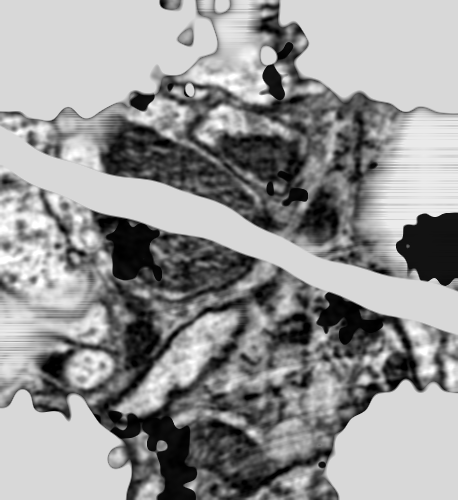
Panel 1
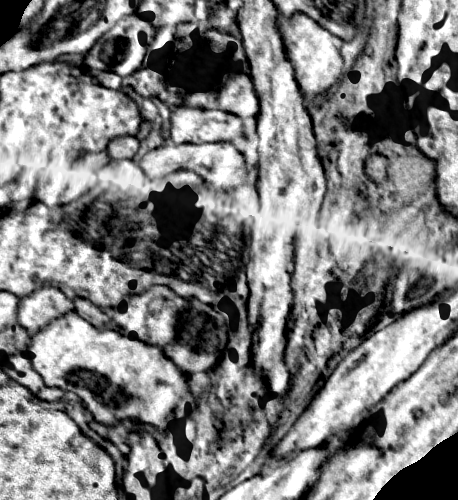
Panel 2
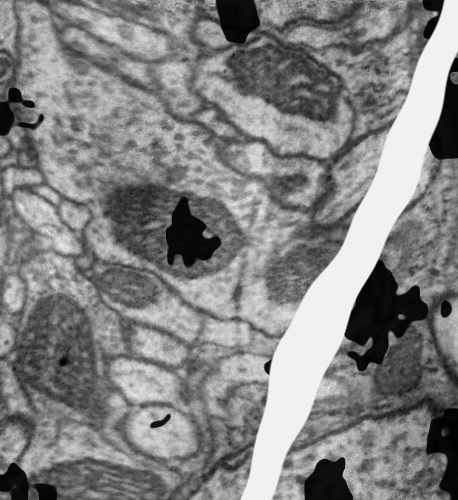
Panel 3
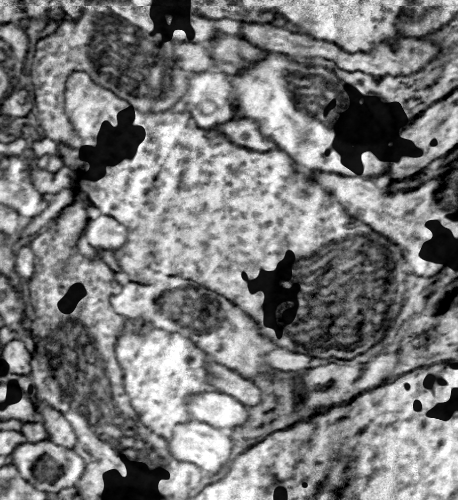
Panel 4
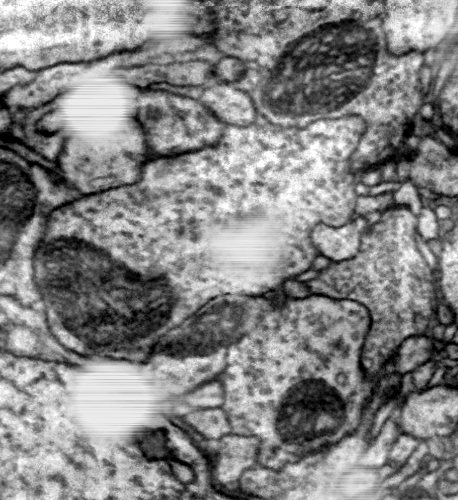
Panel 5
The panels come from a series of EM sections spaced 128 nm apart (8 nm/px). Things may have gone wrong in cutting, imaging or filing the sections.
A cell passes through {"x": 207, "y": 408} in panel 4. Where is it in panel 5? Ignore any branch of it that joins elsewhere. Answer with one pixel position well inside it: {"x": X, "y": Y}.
{"x": 211, "y": 424}

